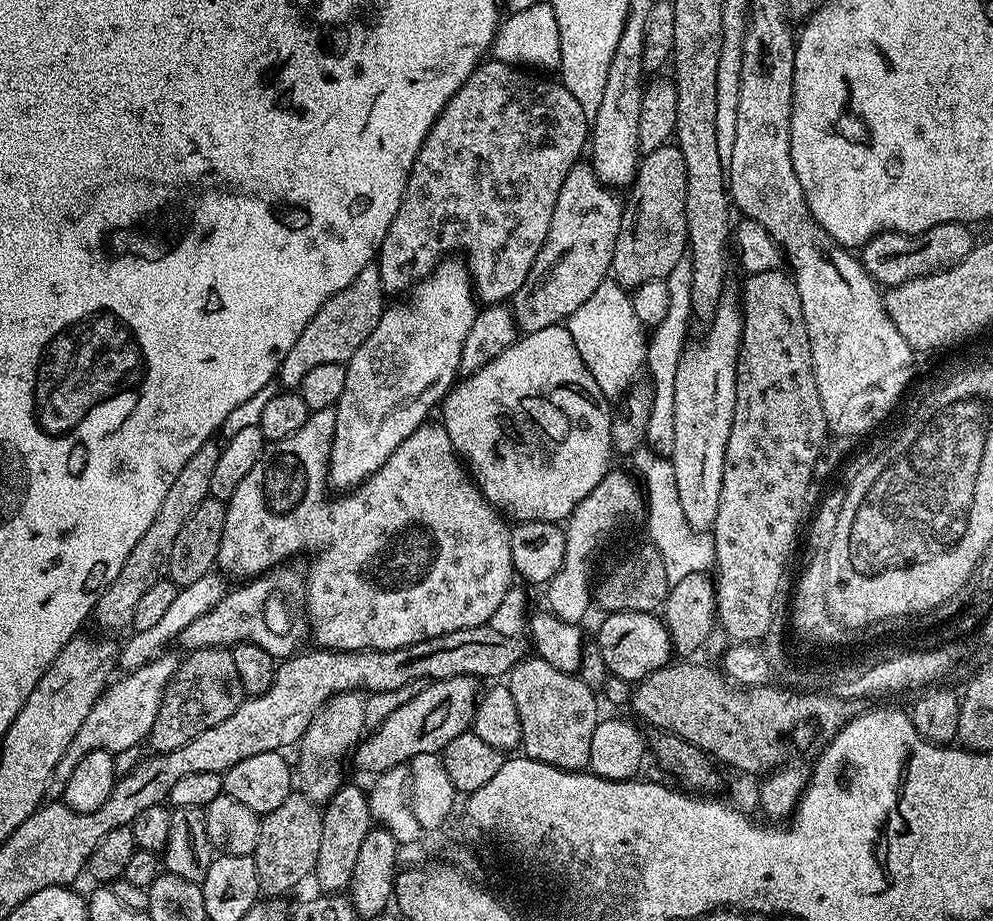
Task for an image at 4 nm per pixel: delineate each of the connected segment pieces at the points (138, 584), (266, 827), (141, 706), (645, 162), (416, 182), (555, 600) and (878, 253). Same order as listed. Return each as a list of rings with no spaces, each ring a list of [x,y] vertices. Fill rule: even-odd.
[[[216,442],[203,444],[198,450],[198,454],[194,454],[194,457],[186,462],[186,466],[182,468],[173,485],[167,490],[165,501],[162,502],[157,517],[151,522],[146,534],[142,534],[134,549],[130,550],[125,566],[122,566],[117,578],[100,595],[99,602],[93,608],[93,621],[96,620],[100,627],[106,630],[129,629],[139,599],[150,590],[151,586],[154,586],[154,583],[167,575],[171,547],[174,546],[178,531],[182,530],[182,526],[185,525],[186,519],[190,518],[190,514],[209,497],[211,475],[214,474],[220,449],[221,445]]]
[[[301,792],[288,795],[277,809],[261,817],[258,844],[253,856],[258,871],[258,884],[265,896],[280,896],[296,887],[315,871],[319,843],[322,842],[323,813]]]
[[[168,650],[136,672],[121,675],[121,680],[116,678],[109,683],[94,706],[90,706],[90,714],[86,714],[86,722],[82,722],[78,734],[74,734],[74,742],[70,742],[66,754],[62,754],[62,762],[58,762],[56,773],[52,775],[53,793],[63,793],[64,783],[68,781],[70,774],[74,774],[74,766],[78,766],[78,762],[82,762],[82,758],[86,758],[90,750],[106,750],[115,754],[122,750],[140,748],[143,740],[145,743],[151,737],[164,691],[174,678],[180,662],[181,657]]]
[[[669,142],[658,150],[643,153],[628,194],[624,216],[620,219],[620,233],[614,242],[611,271],[616,283],[625,290],[642,286],[647,280],[668,277],[670,270],[685,259],[688,227],[686,158],[682,158],[682,150]]]
[[[488,58],[472,71],[470,78],[466,78],[466,82],[454,94],[454,98],[446,102],[442,114],[438,114],[430,134],[422,142],[418,150],[418,158],[414,158],[414,166],[408,175],[404,197],[398,206],[398,214],[394,214],[394,222],[390,222],[390,230],[386,230],[386,238],[382,238],[378,267],[385,293],[411,293],[416,283],[425,280],[436,265],[449,254],[462,254],[468,265],[468,273],[472,275],[474,291],[481,305],[511,301],[512,296],[524,285],[534,266],[534,258],[538,258],[538,250],[542,250],[542,242],[546,242],[546,230],[550,230],[550,218],[554,215],[554,202],[558,202],[558,190],[562,190],[562,182],[566,182],[566,174],[570,174],[570,170],[581,159],[580,151],[583,148],[585,151],[590,140],[590,117],[582,110],[582,106],[578,106],[578,98],[574,98],[574,94],[570,94],[570,90],[564,87],[563,83],[555,79],[539,80],[536,76],[539,75],[529,74],[519,67],[504,64],[495,58]]]
[[[609,470],[578,502],[578,506],[568,516],[566,521],[566,558],[562,562],[562,570],[554,574],[554,578],[546,586],[548,592],[547,611],[552,612],[562,622],[567,624],[580,624],[583,616],[590,608],[590,581],[592,576],[592,555],[623,526],[627,520],[638,517],[645,511],[645,493],[638,483],[635,475],[627,476],[624,472]],[[592,576],[592,577],[591,577]],[[588,579],[589,584],[588,584]]]
[[[939,224],[921,232],[880,232],[862,249],[862,263],[877,285],[897,288],[902,282],[944,272],[972,253],[973,229],[967,224]]]

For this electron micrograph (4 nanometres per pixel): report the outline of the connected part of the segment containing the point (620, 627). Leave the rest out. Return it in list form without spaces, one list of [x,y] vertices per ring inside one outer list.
[[[610,612],[603,617],[594,643],[611,675],[629,682],[639,682],[654,670],[665,668],[673,659],[674,649],[667,626],[651,612]]]

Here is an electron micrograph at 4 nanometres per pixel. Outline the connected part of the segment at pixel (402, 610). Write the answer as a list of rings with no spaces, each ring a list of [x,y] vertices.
[[[331,408],[326,410],[318,410],[312,412],[309,415],[306,426],[302,426],[302,430],[298,430],[298,434],[294,434],[290,438],[285,440],[278,440],[269,443],[265,447],[264,453],[258,458],[258,462],[254,462],[254,470],[250,470],[250,474],[246,474],[246,478],[242,478],[241,484],[238,485],[238,490],[234,490],[234,494],[226,502],[226,526],[222,526],[222,546],[218,546],[218,558],[216,563],[221,573],[232,576],[244,576],[240,578],[255,578],[257,576],[263,576],[265,572],[272,571],[273,568],[283,565],[288,562],[291,556],[300,556],[303,552],[313,552],[316,555],[316,561],[312,564],[312,569],[309,570],[308,576],[306,572],[306,619],[310,625],[311,635],[316,635],[316,640],[321,649],[331,650],[333,652],[361,652],[367,648],[373,648],[381,652],[382,650],[398,650],[399,648],[405,648],[411,644],[417,644],[423,640],[429,640],[435,636],[441,636],[442,634],[450,634],[451,632],[457,632],[458,630],[466,630],[467,628],[482,628],[488,623],[488,619],[494,614],[494,610],[498,610],[498,605],[502,603],[502,598],[506,598],[509,588],[514,584],[514,573],[512,570],[512,559],[510,558],[510,538],[512,537],[509,525],[506,523],[505,517],[501,515],[497,509],[492,507],[492,503],[481,494],[479,488],[476,487],[476,481],[472,479],[467,467],[462,463],[459,456],[457,456],[454,446],[450,442],[450,434],[446,434],[443,423],[425,422],[418,426],[418,430],[414,434],[410,434],[410,438],[406,438],[406,442],[402,442],[402,446],[398,446],[394,450],[394,454],[390,454],[390,458],[386,458],[386,462],[380,467],[375,474],[366,478],[363,482],[356,485],[355,488],[345,491],[337,500],[328,500],[328,492],[330,493],[330,485],[328,482],[328,455],[332,449],[332,443],[334,442],[334,422],[336,421],[335,411]]]

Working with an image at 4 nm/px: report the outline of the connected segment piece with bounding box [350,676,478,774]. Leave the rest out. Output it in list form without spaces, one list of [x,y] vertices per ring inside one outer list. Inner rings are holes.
[[[455,676],[425,683],[424,689],[414,694],[406,706],[398,706],[398,710],[394,710],[386,722],[371,729],[361,739],[351,753],[350,760],[356,763],[360,772],[379,774],[388,772],[418,754],[443,753],[444,747],[454,742],[458,734],[471,729],[478,699],[476,684],[478,680],[475,676]]]

